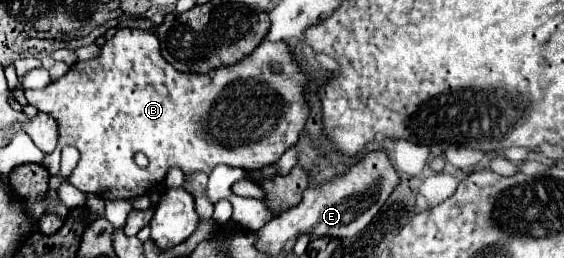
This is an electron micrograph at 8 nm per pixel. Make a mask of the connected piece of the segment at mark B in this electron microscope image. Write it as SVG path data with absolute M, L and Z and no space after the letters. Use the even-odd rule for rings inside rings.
M119 29L109 41L105 41L105 45L101 47L101 53L95 59L91 59L87 63L79 63L79 65L75 65L75 69L71 65L69 71L61 79L49 83L41 91L25 91L25 97L27 97L29 105L35 105L39 111L49 113L51 117L55 117L55 121L59 125L59 143L57 143L57 149L51 155L45 155L45 159L43 159L43 165L49 169L51 175L55 175L59 171L61 149L65 145L73 145L73 147L79 149L81 159L79 159L77 167L73 169L71 177L67 179L67 183L75 185L83 193L93 193L93 195L97 195L101 199L111 199L111 201L115 201L115 199L127 199L127 201L131 201L131 199L135 199L139 195L145 195L155 185L163 183L163 179L167 177L167 173L169 173L171 167L179 167L185 175L193 175L193 173L207 173L209 175L211 169L215 165L221 165L221 163L223 165L231 165L231 167L241 167L245 171L257 171L257 169L263 169L263 167L275 163L289 147L293 147L299 141L299 133L303 131L303 125L307 121L309 109L307 109L305 99L303 99L305 83L307 83L307 79L303 77L303 73L295 65L291 53L289 53L289 47L285 43L281 43L281 41L279 43L271 43L271 41L263 39L259 43L259 47L251 55L247 55L245 59L241 59L235 65L225 65L225 67L213 69L213 71L209 71L205 75L185 75L183 71L177 71L171 63L167 63L161 57L161 53L159 53L159 41L157 41L157 37L151 31L145 31L145 29ZM135 153L145 153L147 159L149 159L149 165L147 167L139 167L135 163L135 159L133 159Z

